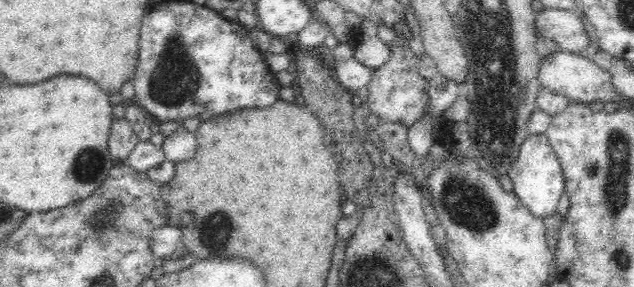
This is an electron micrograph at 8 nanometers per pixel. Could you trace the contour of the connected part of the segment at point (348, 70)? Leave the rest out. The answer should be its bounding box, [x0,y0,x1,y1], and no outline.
[333,42,371,94]

